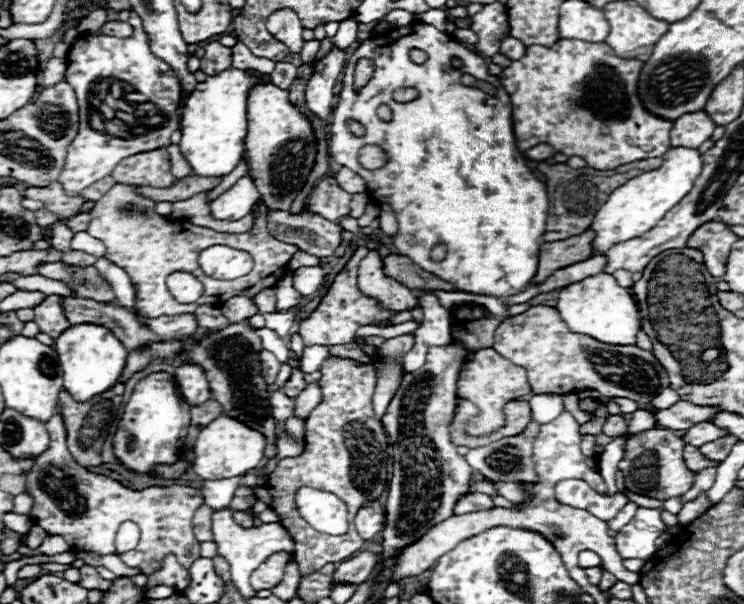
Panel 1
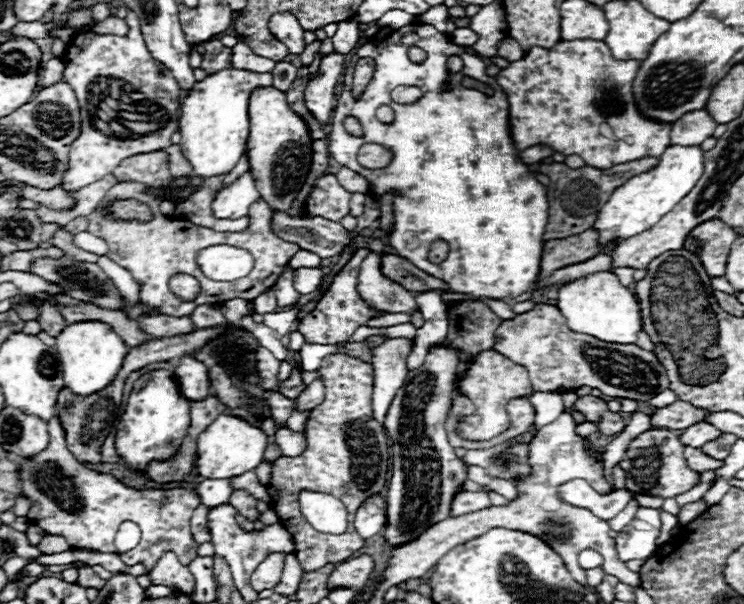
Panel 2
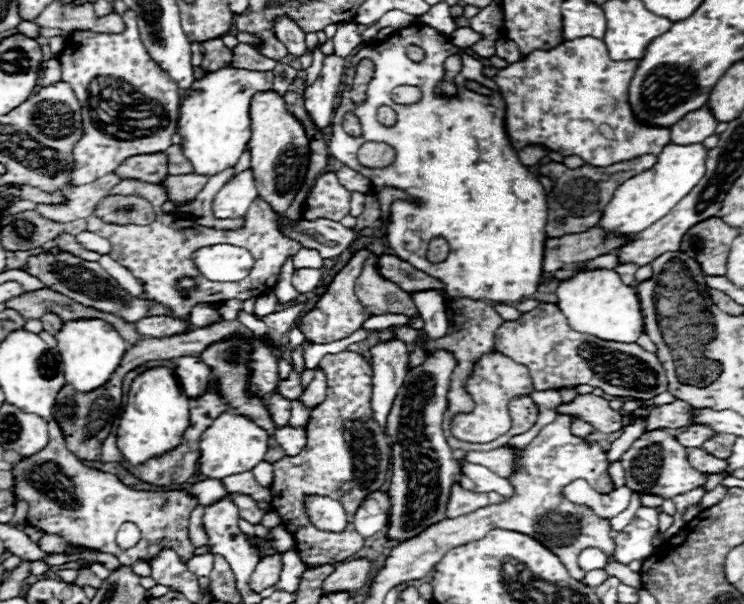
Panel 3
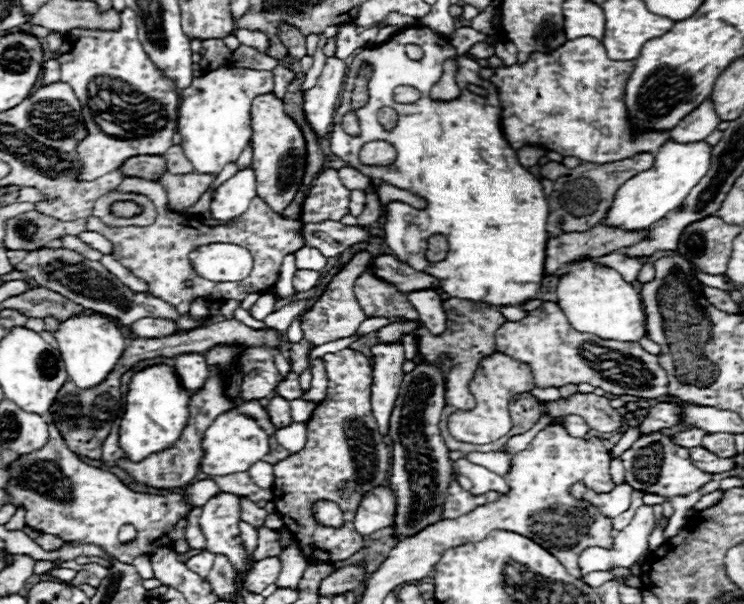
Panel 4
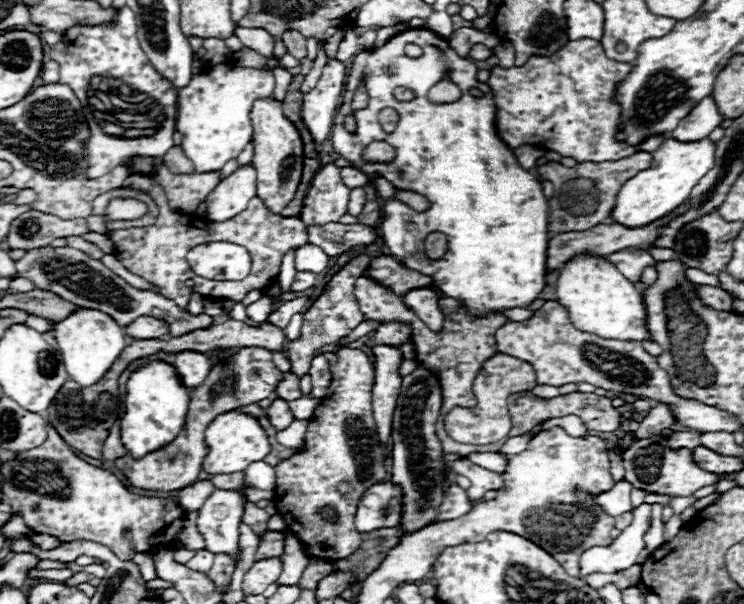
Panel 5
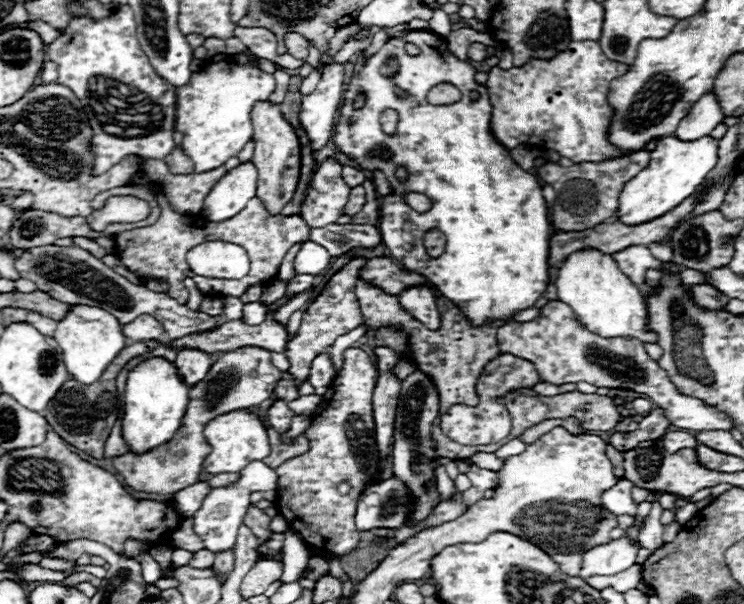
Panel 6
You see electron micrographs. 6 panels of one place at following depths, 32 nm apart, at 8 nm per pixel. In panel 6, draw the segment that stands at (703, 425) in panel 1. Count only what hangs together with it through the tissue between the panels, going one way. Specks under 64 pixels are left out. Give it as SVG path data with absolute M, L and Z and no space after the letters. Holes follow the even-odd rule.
M668 432L662 436L662 442L664 442L664 448L668 452L678 452L682 448L696 448L700 442L696 438L694 432Z

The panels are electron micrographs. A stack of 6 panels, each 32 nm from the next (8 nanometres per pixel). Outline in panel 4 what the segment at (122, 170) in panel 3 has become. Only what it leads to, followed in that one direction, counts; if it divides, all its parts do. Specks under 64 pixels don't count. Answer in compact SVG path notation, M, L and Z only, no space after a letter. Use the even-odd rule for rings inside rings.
M132 156L120 166L120 172L126 178L142 178L142 180L158 182L160 176L166 172L166 158L164 156Z

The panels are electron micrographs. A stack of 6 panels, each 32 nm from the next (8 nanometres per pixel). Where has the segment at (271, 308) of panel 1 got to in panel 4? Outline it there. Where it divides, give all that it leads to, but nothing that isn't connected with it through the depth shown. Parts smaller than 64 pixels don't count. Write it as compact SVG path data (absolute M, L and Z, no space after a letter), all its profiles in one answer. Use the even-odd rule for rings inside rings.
M268 292L268 294L262 294L262 296L258 298L258 302L252 306L250 314L252 314L256 320L264 320L268 314L274 312L274 308L276 308L276 296L274 296L272 292Z

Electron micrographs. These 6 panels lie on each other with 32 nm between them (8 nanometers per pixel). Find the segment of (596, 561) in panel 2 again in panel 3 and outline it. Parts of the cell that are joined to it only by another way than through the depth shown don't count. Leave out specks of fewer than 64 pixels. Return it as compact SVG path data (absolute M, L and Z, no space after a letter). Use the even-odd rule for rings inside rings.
M588 548L588 550L584 550L584 552L580 554L578 562L580 562L580 568L582 568L584 572L588 572L588 570L604 568L606 558L602 558L602 552L600 552L600 550L596 550L596 548Z

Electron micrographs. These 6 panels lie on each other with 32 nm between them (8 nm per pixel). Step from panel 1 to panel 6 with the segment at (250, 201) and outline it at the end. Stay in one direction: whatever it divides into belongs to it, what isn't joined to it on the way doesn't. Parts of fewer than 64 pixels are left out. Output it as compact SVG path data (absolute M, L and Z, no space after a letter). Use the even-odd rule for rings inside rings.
M252 162L236 166L224 174L212 192L204 198L202 215L208 221L220 222L242 212L250 198L256 196L258 170Z

